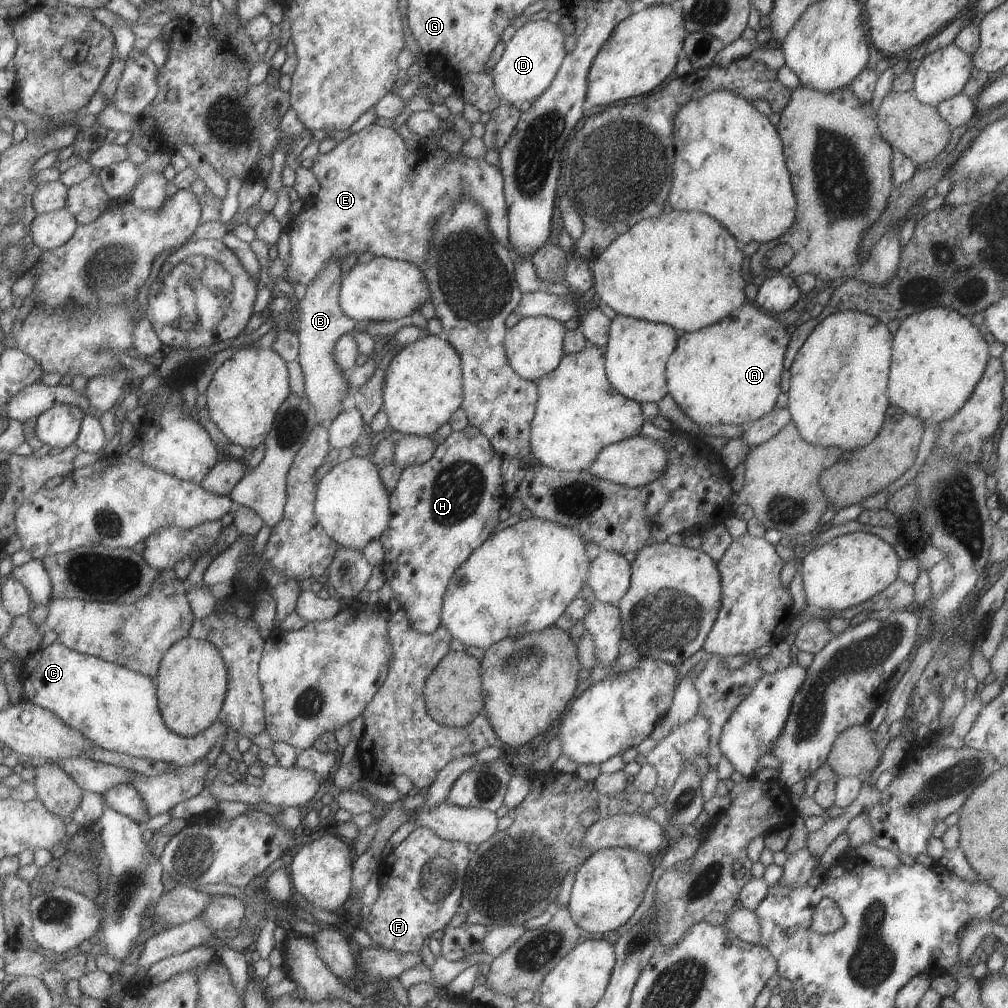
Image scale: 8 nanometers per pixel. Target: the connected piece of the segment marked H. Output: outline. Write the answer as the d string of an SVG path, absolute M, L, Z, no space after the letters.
M467 425L466 428L459 430L459 432L451 432L441 444L436 446L431 459L428 459L424 464L412 465L403 469L399 474L395 489L388 494L388 524L385 530L383 530L383 533L378 537L378 541L385 553L380 568L385 577L384 584L391 589L392 597L397 601L399 610L404 613L406 620L408 621L408 626L415 633L427 635L434 632L440 626L442 601L451 576L454 574L454 571L467 560L471 555L471 552L488 538L490 530L499 524L499 521L497 520L499 510L506 506L508 502L505 498L503 480L500 476L501 462L502 458L492 450L487 438L483 437L483 434L480 434L479 430Z

